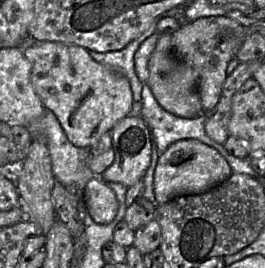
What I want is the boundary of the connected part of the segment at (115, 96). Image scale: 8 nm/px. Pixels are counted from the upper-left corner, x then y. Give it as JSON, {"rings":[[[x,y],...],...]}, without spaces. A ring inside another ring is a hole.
{"rings":[[[60,42],[30,43],[21,48],[31,64],[31,83],[37,96],[46,110],[56,116],[69,142],[75,147],[90,148],[104,133],[111,131],[119,121],[130,115],[133,97],[128,79],[96,62],[87,49]]]}

